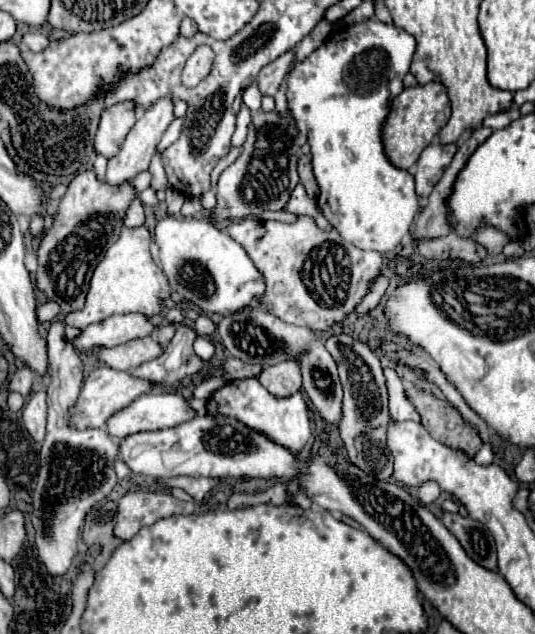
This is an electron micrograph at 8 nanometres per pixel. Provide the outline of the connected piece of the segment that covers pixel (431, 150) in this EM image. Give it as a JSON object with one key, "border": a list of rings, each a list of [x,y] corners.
{"border":[[[430,144],[418,164],[416,164],[416,192],[420,198],[428,198],[436,182],[442,178],[444,170],[452,162],[452,156],[456,154],[458,146],[456,144]]]}

